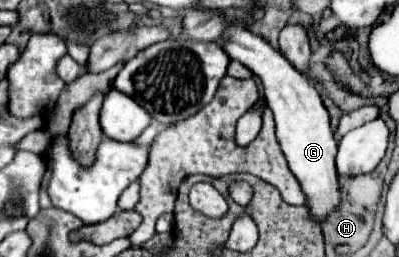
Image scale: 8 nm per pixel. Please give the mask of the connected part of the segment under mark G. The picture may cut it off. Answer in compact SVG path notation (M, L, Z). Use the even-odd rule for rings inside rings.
M239 22L227 24L227 28L219 38L219 44L231 60L241 62L263 82L267 106L275 114L277 140L281 144L281 150L285 152L291 172L299 178L299 184L307 196L307 206L311 208L313 218L321 222L327 216L327 212L337 208L339 204L339 184L335 172L337 140L333 138L333 130L329 126L329 112L325 110L319 92L309 84L305 74L297 72L281 56L279 50L271 48L261 36L253 34L245 24Z

